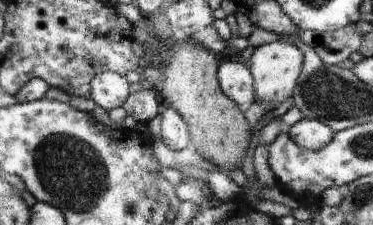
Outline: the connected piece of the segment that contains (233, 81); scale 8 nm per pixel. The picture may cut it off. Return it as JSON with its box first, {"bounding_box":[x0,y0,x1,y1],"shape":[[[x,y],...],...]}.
{"bounding_box":[218,57,255,103],"shape":[[[226,57],[218,69],[218,82],[223,93],[235,102],[253,103],[255,101],[255,81],[247,64],[239,63],[239,58]]]}

